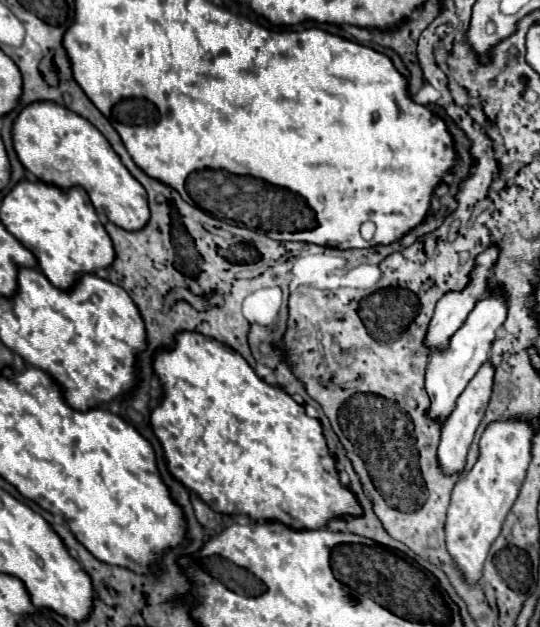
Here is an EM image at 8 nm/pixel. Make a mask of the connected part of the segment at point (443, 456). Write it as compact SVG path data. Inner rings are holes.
M484 364L478 374L474 376L474 380L470 380L470 384L466 386L466 390L462 392L462 396L458 398L456 410L442 422L442 436L440 436L440 446L438 446L438 464L442 474L452 476L452 474L460 474L464 470L466 464L466 454L468 448L474 440L476 428L486 412L488 400L490 400L490 392L492 392L492 378L494 378L494 368L490 368L490 364Z

